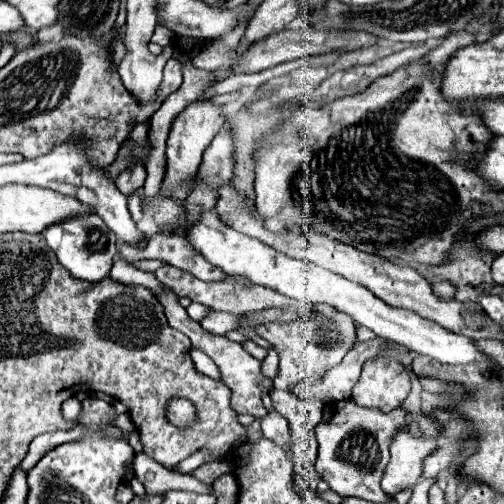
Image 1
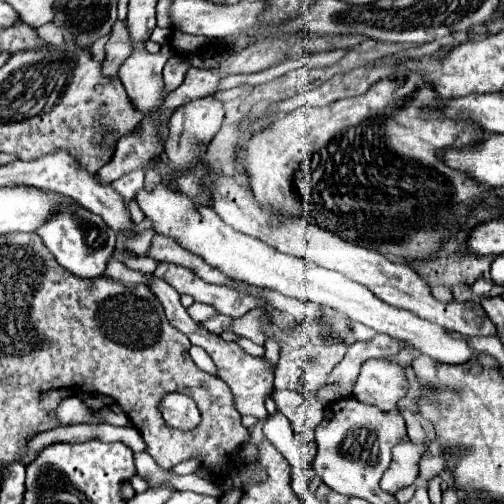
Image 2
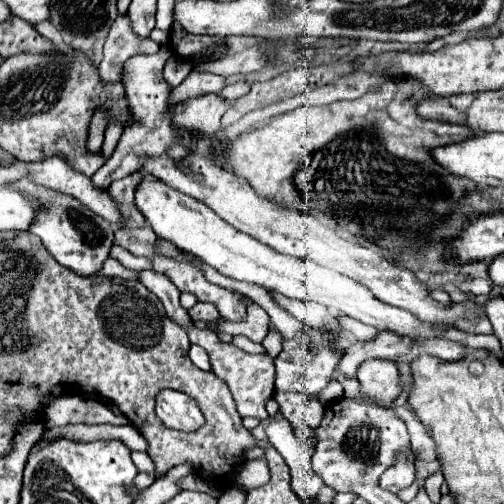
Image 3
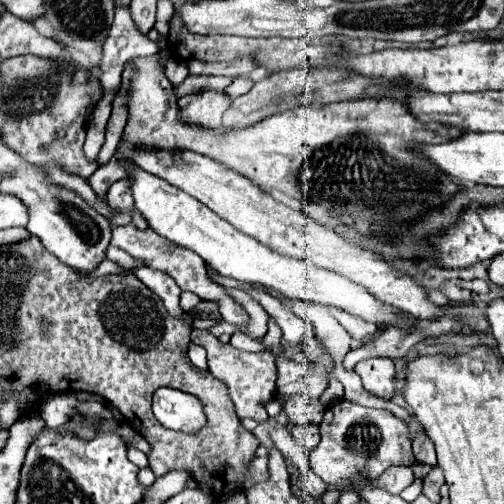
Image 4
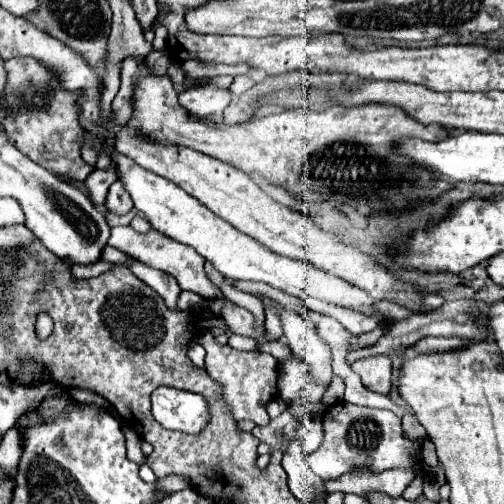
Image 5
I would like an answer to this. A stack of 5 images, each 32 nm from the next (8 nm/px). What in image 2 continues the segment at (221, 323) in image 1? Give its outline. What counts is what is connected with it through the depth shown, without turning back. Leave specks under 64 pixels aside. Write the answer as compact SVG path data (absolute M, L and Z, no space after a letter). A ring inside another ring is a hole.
M218 314L218 316L210 318L210 320L206 320L206 322L204 322L204 328L208 328L210 332L216 332L216 334L220 334L220 332L224 332L224 328L226 328L230 322L232 322L232 320L230 320L228 316L222 316L222 314Z

